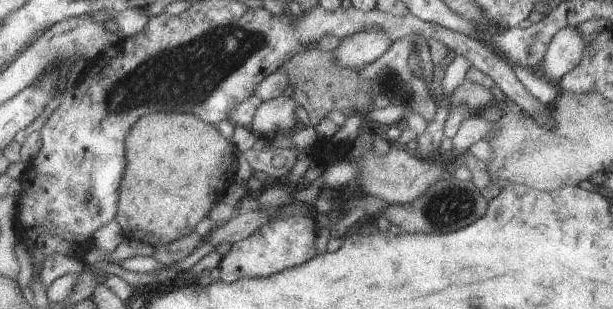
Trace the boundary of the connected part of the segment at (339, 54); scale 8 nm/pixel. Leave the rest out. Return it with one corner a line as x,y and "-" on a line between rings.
365,30
344,37
333,50
333,59
338,66
361,69
382,57
393,43
380,30

